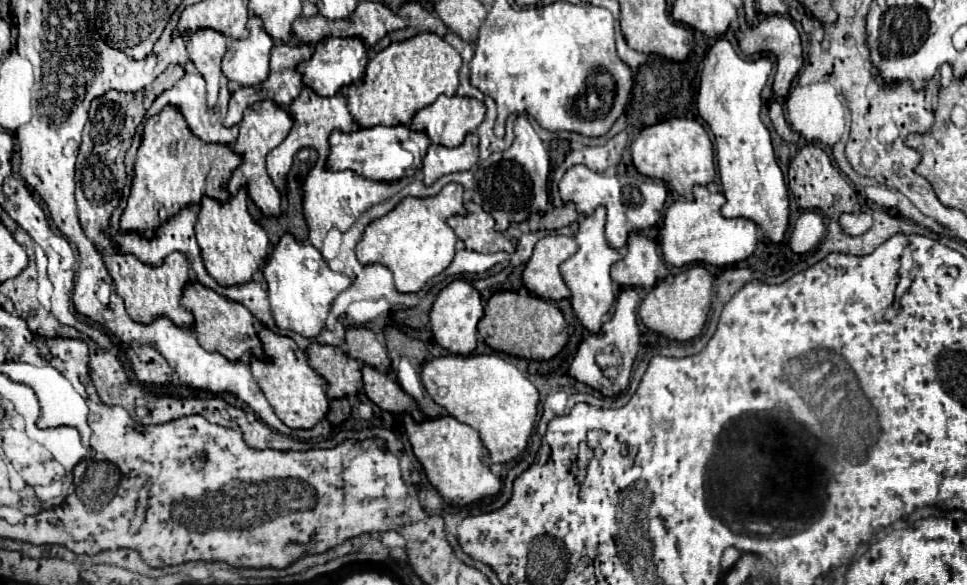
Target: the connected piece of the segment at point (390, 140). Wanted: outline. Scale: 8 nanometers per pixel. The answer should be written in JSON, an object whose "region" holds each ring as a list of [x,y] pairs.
{"region":[[[375,126],[367,130],[355,130],[351,134],[333,132],[329,138],[331,152],[327,156],[327,170],[343,172],[351,168],[353,172],[359,172],[359,176],[367,176],[367,180],[383,180],[383,182],[395,182],[415,176],[417,174],[415,156],[405,148],[409,140],[417,144],[419,158],[423,158],[431,142],[423,132],[413,132],[407,126]]]}

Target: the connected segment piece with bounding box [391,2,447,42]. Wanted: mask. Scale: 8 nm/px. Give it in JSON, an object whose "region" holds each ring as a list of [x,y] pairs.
{"region":[[[409,2],[409,4],[403,4],[399,8],[399,16],[403,16],[409,26],[405,30],[397,30],[391,34],[391,40],[393,42],[401,42],[401,40],[407,40],[419,32],[433,32],[437,36],[445,36],[447,32],[447,26],[443,24],[443,20],[439,18],[435,13],[427,11],[425,8],[421,8],[419,4],[415,2]]]}

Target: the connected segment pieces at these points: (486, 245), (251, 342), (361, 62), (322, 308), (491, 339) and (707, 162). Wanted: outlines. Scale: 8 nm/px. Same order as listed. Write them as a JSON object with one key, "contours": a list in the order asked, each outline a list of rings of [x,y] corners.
{"contours":[[[[475,202],[465,204],[465,214],[449,218],[448,225],[473,252],[515,252],[513,242],[505,234],[497,234],[495,220]]],[[[193,282],[185,288],[181,302],[195,316],[193,330],[197,334],[199,344],[205,350],[219,352],[219,354],[227,356],[227,360],[247,360],[247,356],[255,356],[257,360],[269,360],[263,352],[263,344],[261,344],[257,328],[255,328],[255,318],[245,306],[215,294],[213,290],[205,288],[199,282]]],[[[325,38],[315,44],[315,52],[311,60],[299,64],[299,72],[303,74],[303,84],[311,88],[319,96],[335,96],[345,86],[357,84],[363,78],[367,64],[367,48],[359,38]]],[[[285,234],[274,247],[273,256],[263,266],[263,276],[269,286],[267,292],[277,328],[291,330],[305,338],[319,336],[325,328],[333,300],[351,286],[351,280],[345,274],[333,272],[327,266],[317,248],[297,244],[291,234]]],[[[497,292],[491,296],[485,316],[479,322],[479,334],[493,350],[527,360],[551,360],[569,338],[565,318],[555,304],[519,292]]],[[[671,118],[671,120],[665,120],[665,122],[659,122],[659,124],[653,124],[653,126],[645,128],[639,134],[639,138],[633,140],[631,154],[633,154],[635,168],[643,176],[649,176],[653,180],[663,180],[665,184],[673,186],[685,200],[693,198],[691,188],[695,184],[703,184],[705,186],[705,184],[713,182],[713,178],[715,178],[713,143],[711,138],[709,138],[709,134],[707,134],[707,130],[696,119]]]]}

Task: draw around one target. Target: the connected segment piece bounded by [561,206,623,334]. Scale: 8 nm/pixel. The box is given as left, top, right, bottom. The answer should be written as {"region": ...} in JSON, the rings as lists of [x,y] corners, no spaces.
{"region":[[[599,206],[595,210],[595,214],[585,216],[581,220],[579,234],[575,236],[579,250],[561,264],[561,276],[571,290],[571,306],[575,310],[575,316],[591,334],[599,332],[603,316],[611,310],[611,306],[615,302],[615,292],[613,292],[613,282],[611,282],[609,270],[615,262],[619,262],[623,258],[621,250],[613,250],[607,244],[607,240],[603,236],[603,228],[605,228],[605,208]]]}

